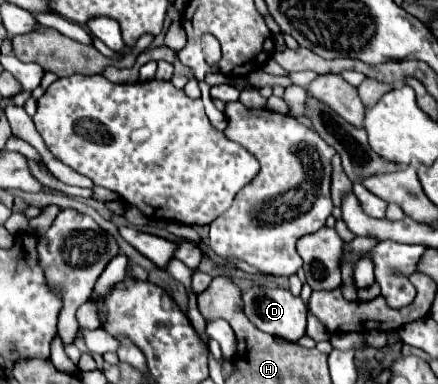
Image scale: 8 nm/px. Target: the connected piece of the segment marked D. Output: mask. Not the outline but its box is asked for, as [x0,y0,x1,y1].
[243,286,307,342]

